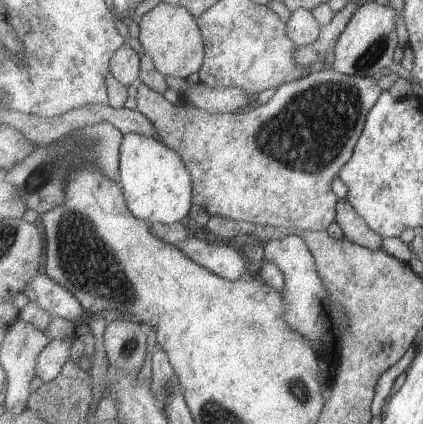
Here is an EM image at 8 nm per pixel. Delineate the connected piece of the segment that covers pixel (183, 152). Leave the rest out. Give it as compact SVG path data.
M327 66L320 72L282 85L265 104L253 104L233 113L203 111L187 103L173 105L163 94L140 82L137 109L157 127L159 139L181 155L192 175L193 203L205 208L209 216L219 215L279 229L327 231L329 225L335 223L335 205L339 203L331 183L353 157L369 113L381 99L383 90L377 85L377 78L378 75L343 75Z

